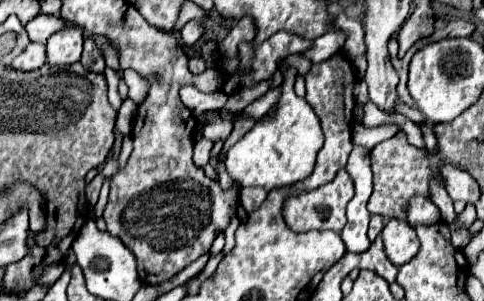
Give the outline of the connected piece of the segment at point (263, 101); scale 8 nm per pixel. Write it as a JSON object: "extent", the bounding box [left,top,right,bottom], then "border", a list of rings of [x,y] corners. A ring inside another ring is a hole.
{"extent":[242,85,281,120],"border":[[[281,85],[270,89],[265,95],[248,105],[243,111],[242,115],[258,120],[269,112],[272,106],[278,102],[280,96]]]}

